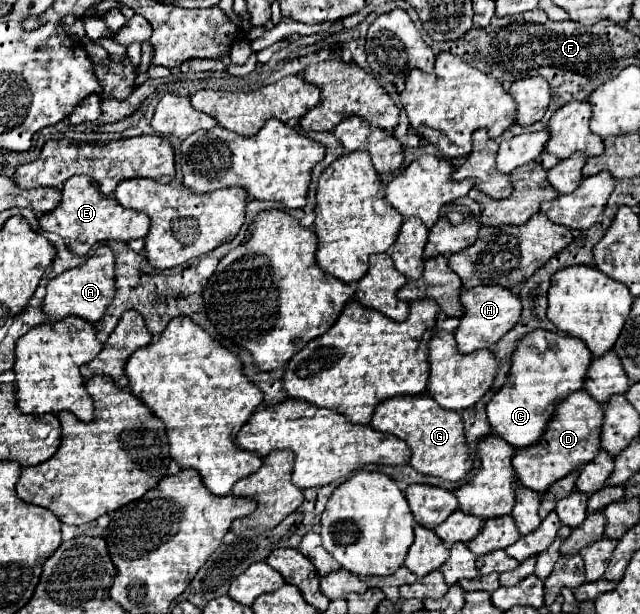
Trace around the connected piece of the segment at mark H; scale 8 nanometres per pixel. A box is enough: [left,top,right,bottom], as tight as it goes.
[455,285,521,353]

